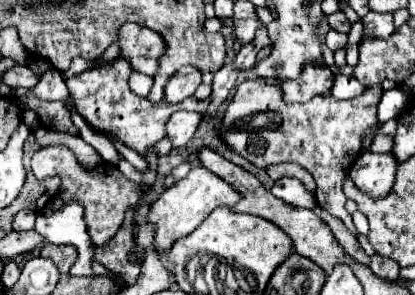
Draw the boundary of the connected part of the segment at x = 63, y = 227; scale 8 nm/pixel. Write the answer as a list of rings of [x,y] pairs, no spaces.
[[[67,201],[61,209],[43,209],[37,213],[35,231],[48,243],[55,245],[73,245],[78,251],[78,262],[71,267],[71,275],[95,277],[93,261],[95,247],[87,233],[83,205],[77,201]]]

